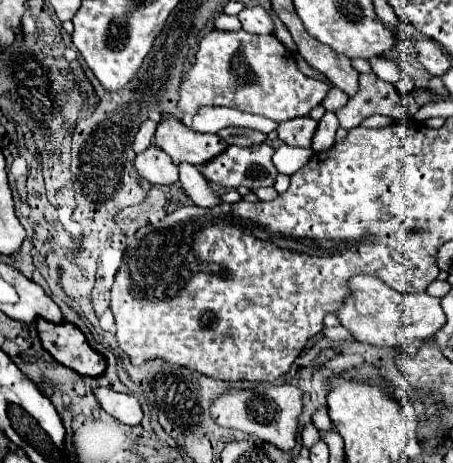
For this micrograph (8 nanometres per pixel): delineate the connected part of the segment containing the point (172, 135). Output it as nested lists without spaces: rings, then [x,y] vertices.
[[[164,116],[156,130],[156,144],[178,166],[182,162],[202,166],[208,164],[218,152],[226,150],[226,142],[218,134],[198,134],[172,116]]]

